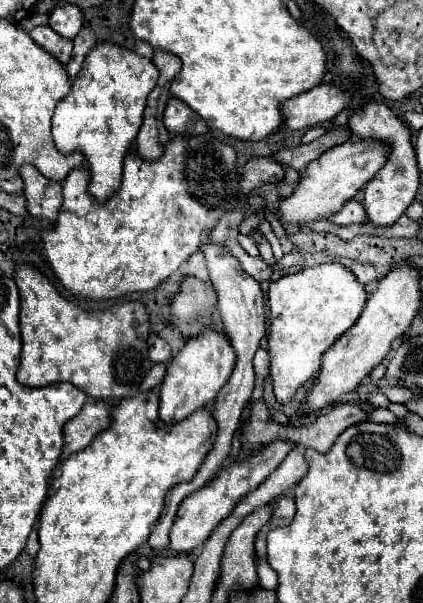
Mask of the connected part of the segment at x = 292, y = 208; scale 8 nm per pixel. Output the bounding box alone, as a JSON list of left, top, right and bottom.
[277,142,389,232]

